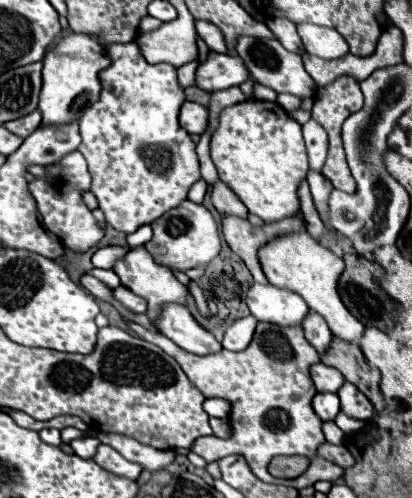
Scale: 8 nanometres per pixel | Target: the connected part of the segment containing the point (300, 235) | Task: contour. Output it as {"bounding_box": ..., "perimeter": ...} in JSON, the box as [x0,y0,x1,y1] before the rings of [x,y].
{"bounding_box":[258,230,348,338],"perimeter":[[[302,230],[290,232],[290,236],[278,236],[276,240],[270,240],[270,244],[262,246],[262,252],[258,252],[258,260],[270,284],[278,288],[290,288],[292,292],[300,294],[308,308],[318,312],[328,322],[330,332],[342,338],[342,324],[348,324],[348,310],[336,292],[338,276],[344,270],[342,258],[332,254],[306,230]]]}

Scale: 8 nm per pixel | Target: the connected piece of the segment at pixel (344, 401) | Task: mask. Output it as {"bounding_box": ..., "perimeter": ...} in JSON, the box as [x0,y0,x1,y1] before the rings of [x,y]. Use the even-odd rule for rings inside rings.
{"bounding_box":[338,382,374,422],"perimeter":[[[344,382],[342,388],[338,390],[338,398],[340,398],[340,410],[344,414],[364,420],[364,422],[372,422],[374,406],[354,384]]]}

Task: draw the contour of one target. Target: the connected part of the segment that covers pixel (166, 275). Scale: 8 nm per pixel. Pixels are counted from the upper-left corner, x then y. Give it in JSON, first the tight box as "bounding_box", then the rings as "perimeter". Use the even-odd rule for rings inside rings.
{"bounding_box":[112,246,188,318],"perimeter":[[[138,246],[138,248],[130,248],[120,260],[116,260],[116,264],[114,264],[114,268],[112,268],[116,274],[118,274],[118,278],[120,278],[120,282],[126,286],[126,288],[130,288],[134,294],[138,294],[138,296],[142,296],[144,300],[148,300],[148,318],[152,318],[152,316],[156,316],[160,310],[160,306],[162,304],[166,304],[166,302],[176,302],[176,304],[186,304],[186,298],[188,298],[188,290],[176,280],[176,276],[168,270],[168,268],[164,268],[164,266],[158,266],[154,260],[152,260],[152,256],[146,252],[146,248],[144,246]]]}

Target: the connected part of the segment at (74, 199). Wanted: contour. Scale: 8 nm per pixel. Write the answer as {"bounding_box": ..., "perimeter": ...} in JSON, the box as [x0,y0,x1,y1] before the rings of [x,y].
{"bounding_box":[28,150,104,252],"perimeter":[[[74,150],[70,154],[66,154],[62,160],[46,166],[46,176],[42,178],[34,178],[28,184],[28,192],[34,198],[38,212],[42,214],[44,226],[62,240],[62,244],[72,250],[72,252],[88,252],[90,248],[94,248],[104,232],[96,226],[92,212],[86,208],[82,194],[90,190],[90,172],[86,168],[86,160],[84,156]]]}

